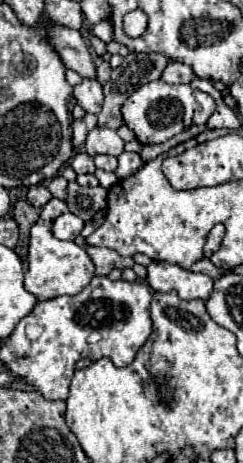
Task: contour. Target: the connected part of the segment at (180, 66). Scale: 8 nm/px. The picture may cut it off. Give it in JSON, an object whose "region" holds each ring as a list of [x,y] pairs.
{"region":[[[174,63],[174,65],[168,65],[164,69],[162,79],[166,83],[192,83],[198,77],[196,77],[196,73],[194,73],[194,69],[190,65],[186,65],[186,63]]]}

